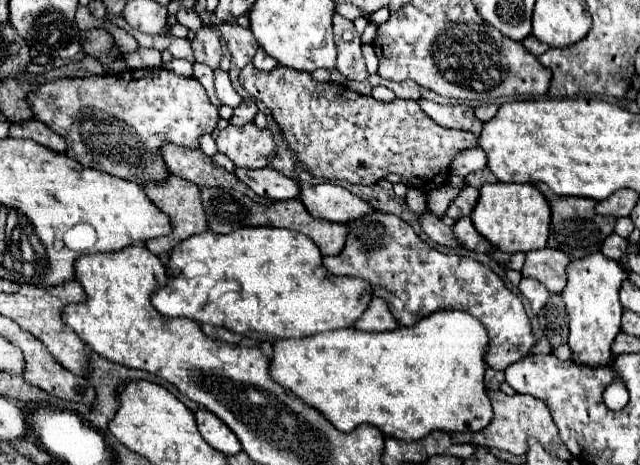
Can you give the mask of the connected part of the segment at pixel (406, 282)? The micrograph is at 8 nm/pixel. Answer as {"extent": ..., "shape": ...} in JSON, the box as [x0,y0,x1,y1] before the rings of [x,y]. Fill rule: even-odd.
{"extent":[326,211,536,371],"shape":[[[374,211],[348,227],[350,235],[344,251],[338,257],[326,257],[326,269],[334,275],[350,275],[368,281],[374,295],[388,301],[392,315],[402,325],[412,327],[422,317],[428,317],[438,309],[460,309],[480,319],[488,329],[488,367],[504,371],[508,365],[530,355],[530,349],[536,345],[536,337],[524,305],[490,267],[470,257],[444,255],[432,249],[406,221],[382,211]]]}

